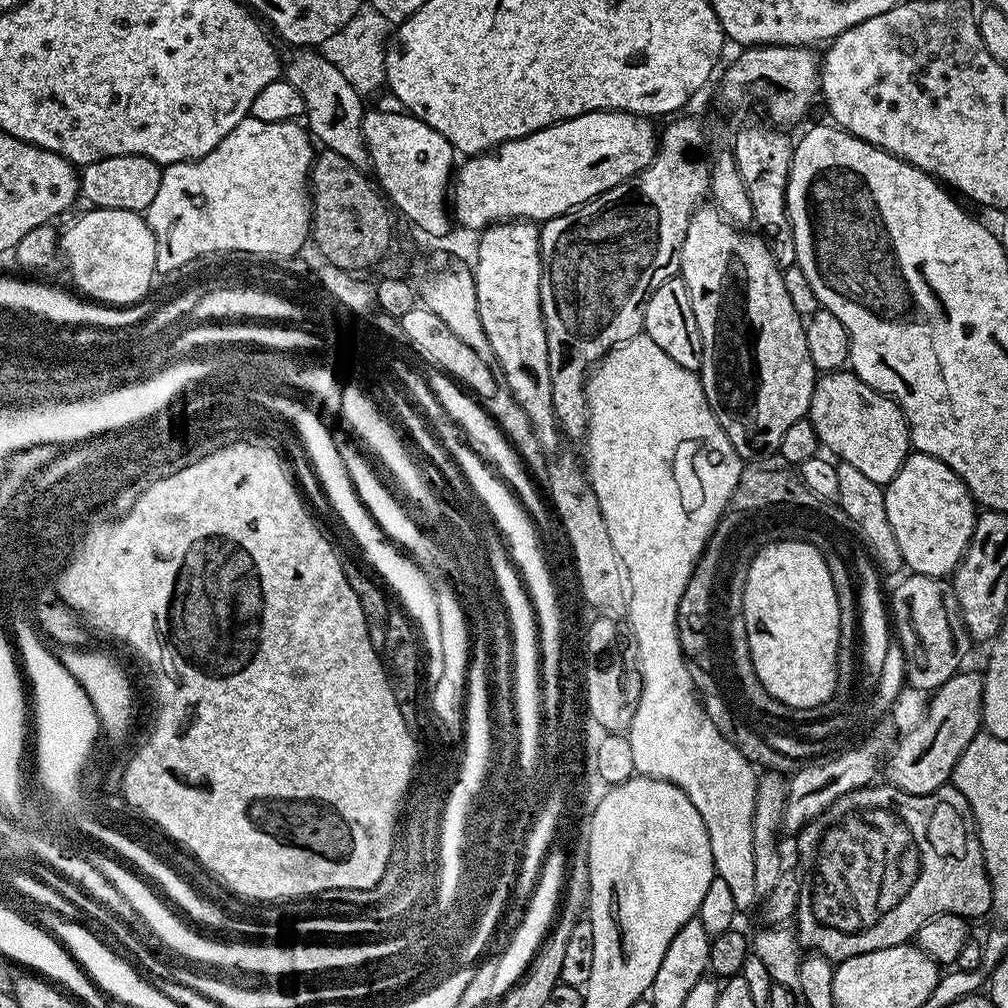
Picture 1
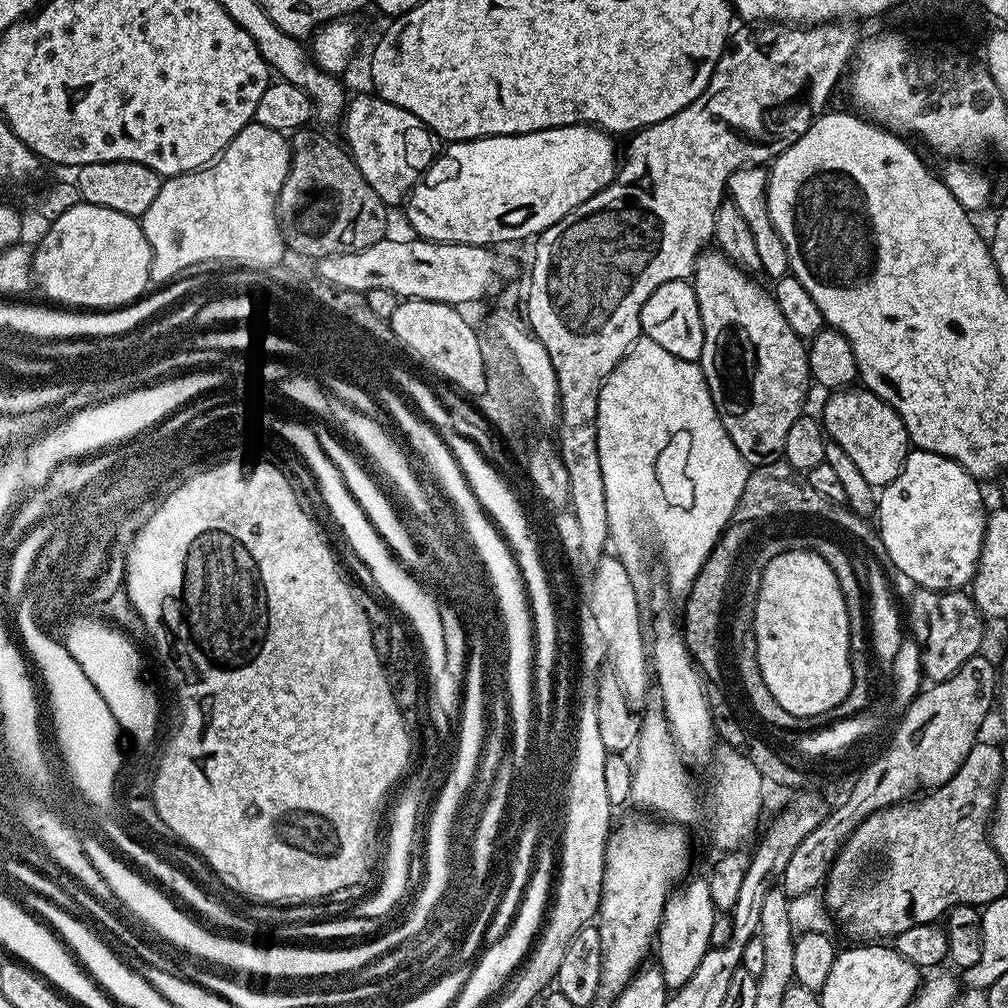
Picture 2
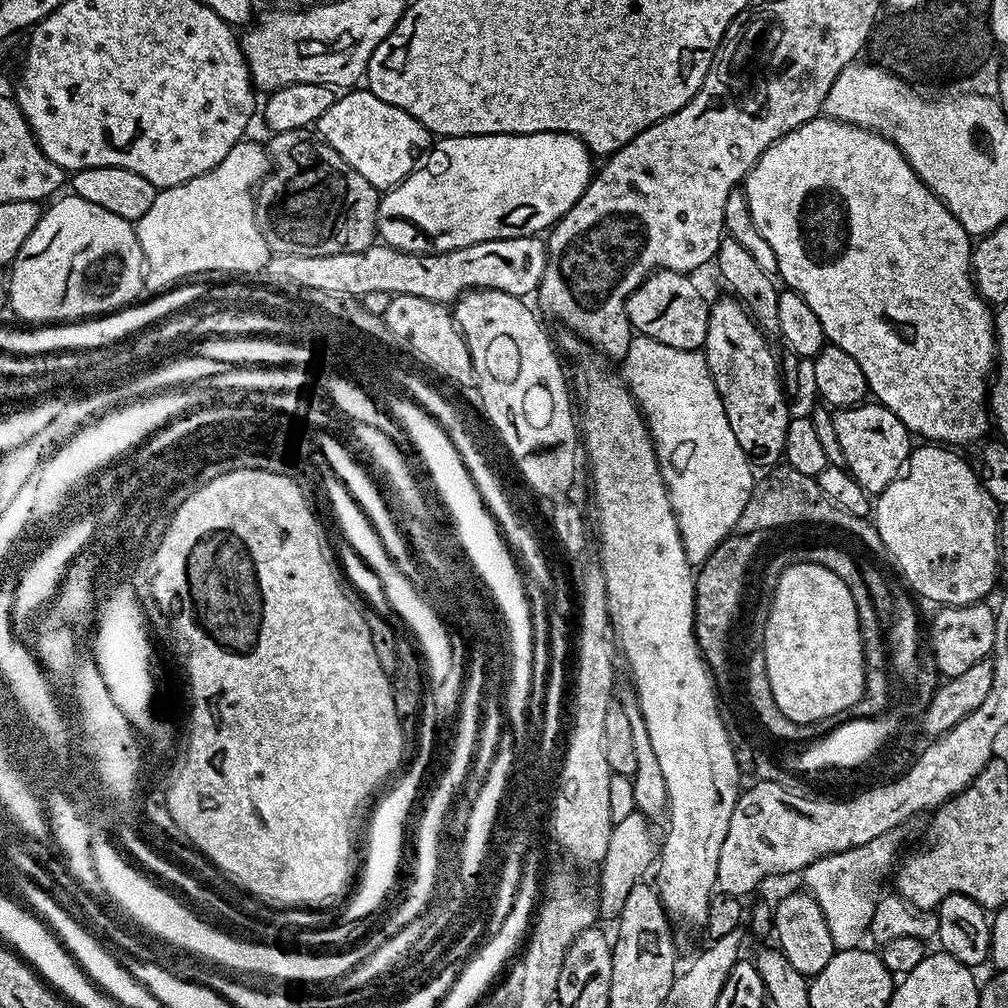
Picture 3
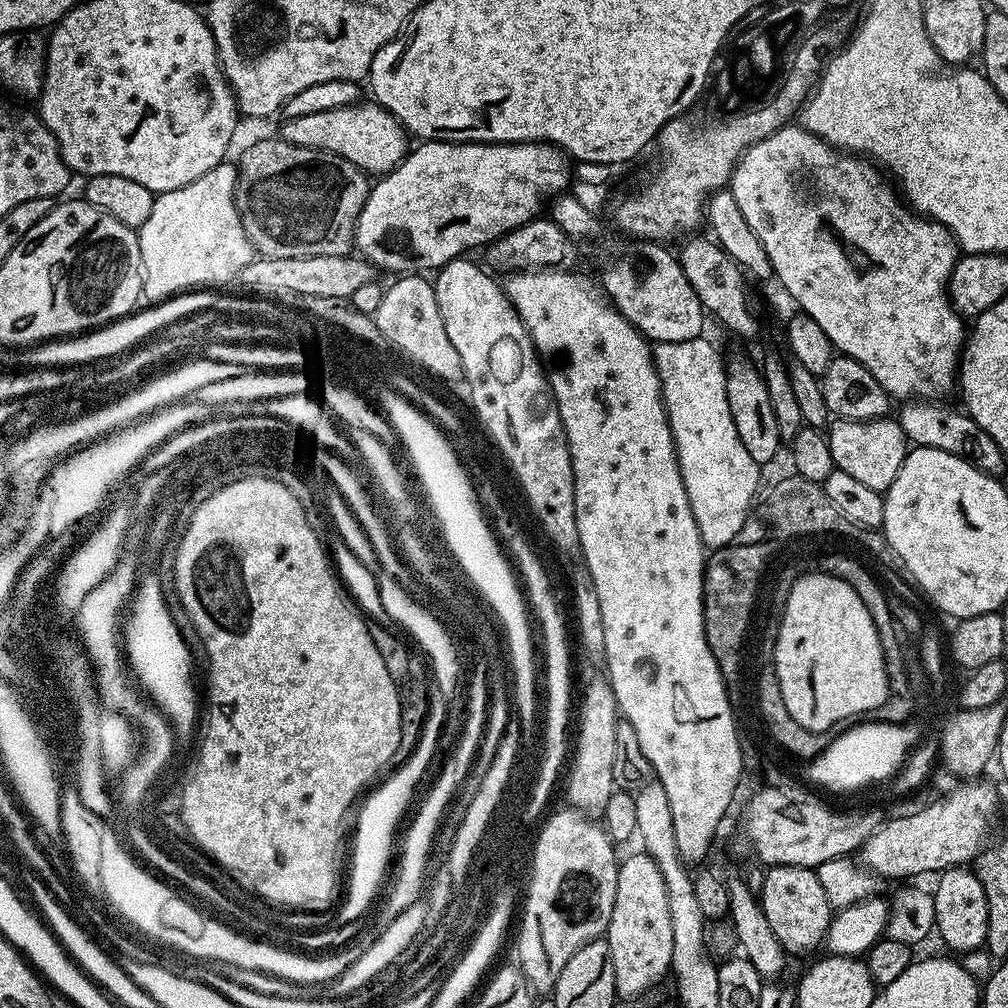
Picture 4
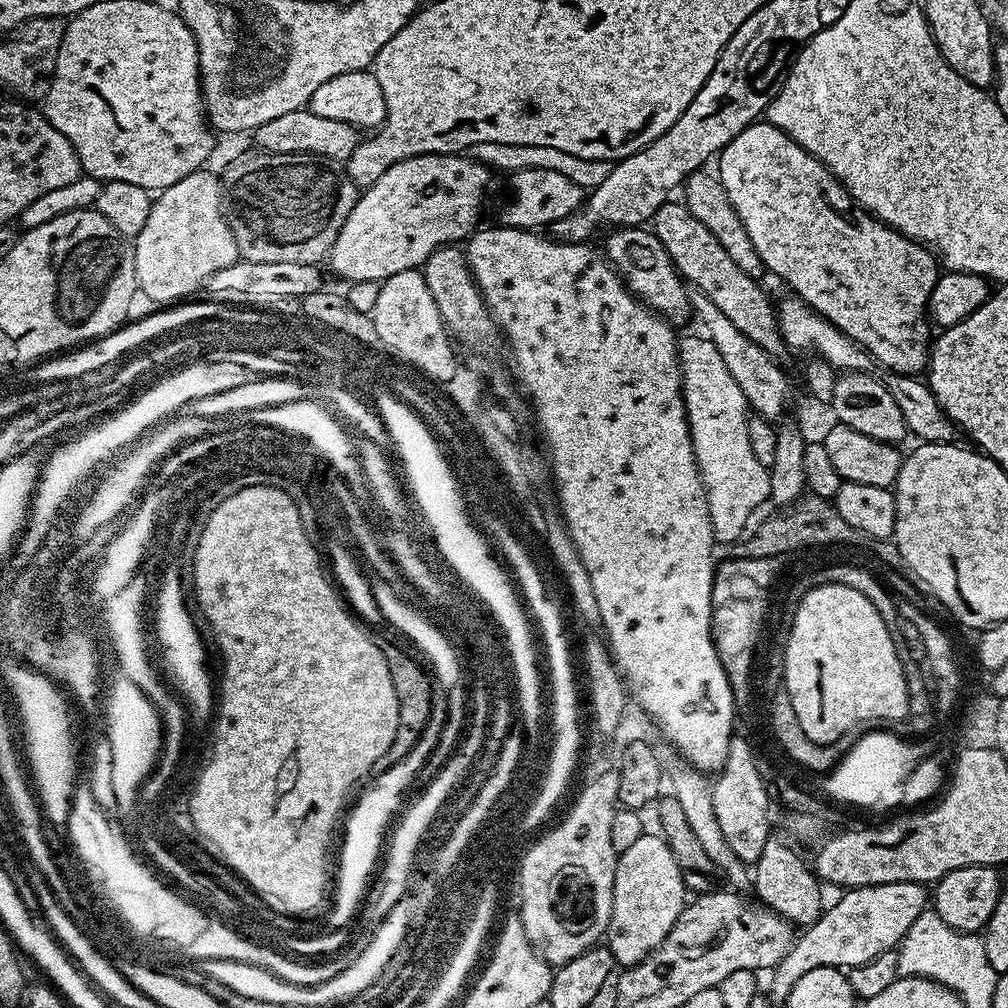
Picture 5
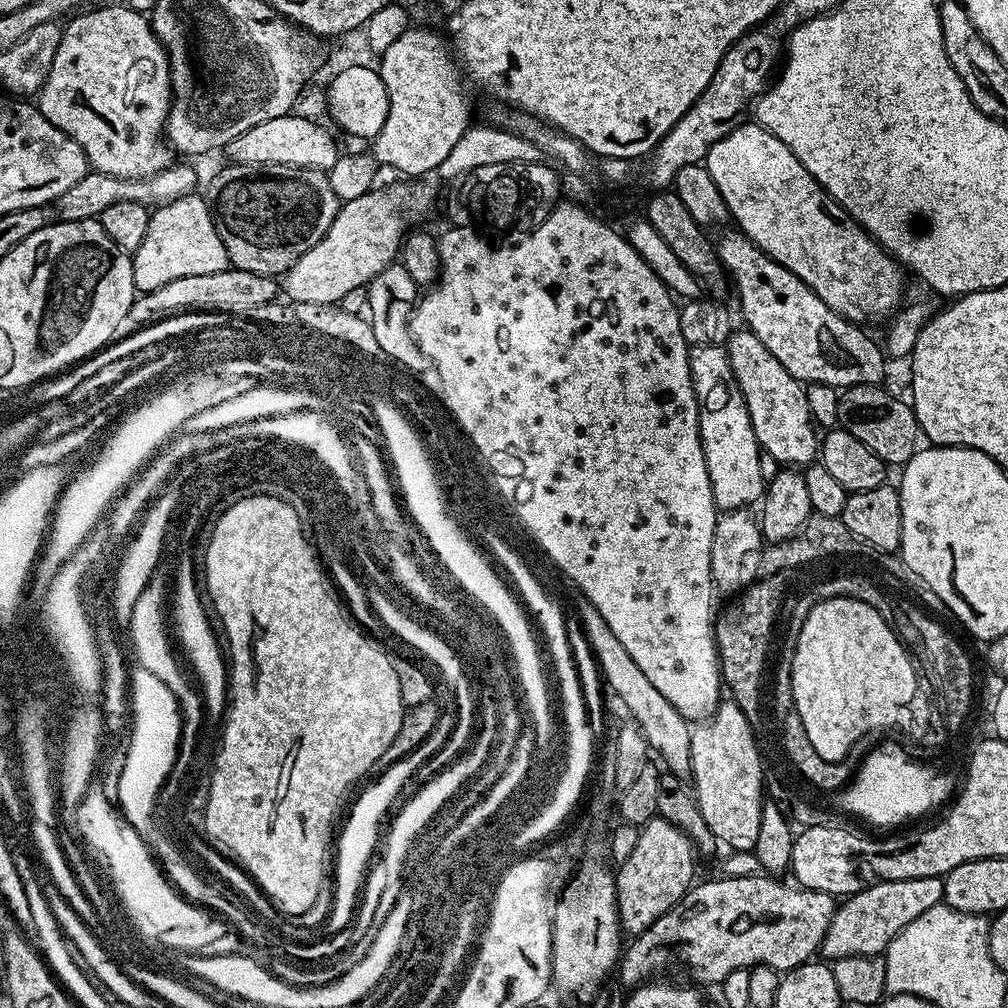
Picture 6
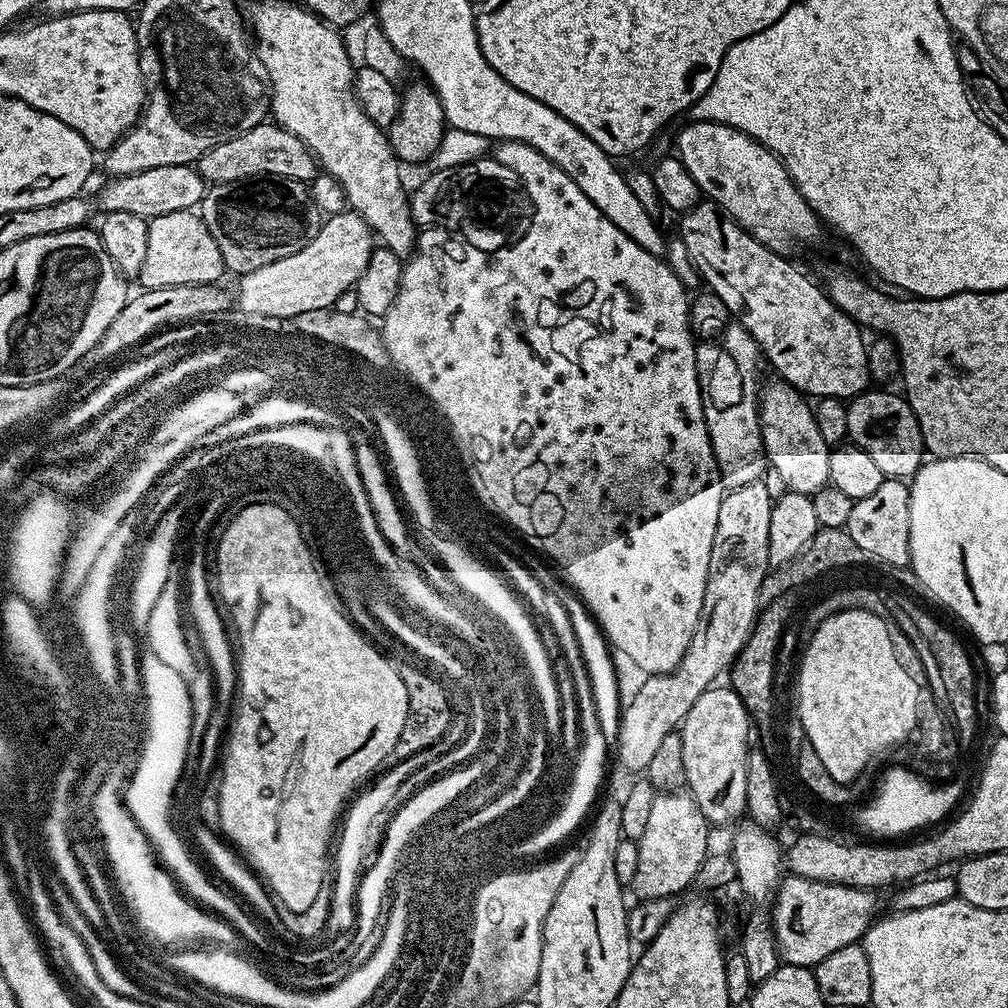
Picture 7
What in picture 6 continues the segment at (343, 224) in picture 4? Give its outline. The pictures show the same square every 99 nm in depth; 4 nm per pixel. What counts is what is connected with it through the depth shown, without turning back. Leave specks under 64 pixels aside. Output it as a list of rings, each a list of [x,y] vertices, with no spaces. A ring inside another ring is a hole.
[[[229,163],[228,168],[224,168],[212,180],[212,185],[206,191],[206,199],[209,208],[212,210],[212,221],[216,223],[216,233],[222,238],[222,242],[226,246],[226,254],[228,255],[228,263],[231,267],[238,270],[246,270],[250,274],[262,274],[263,276],[279,277],[281,274],[294,267],[298,262],[298,258],[302,258],[302,254],[306,254],[306,250],[310,250],[314,246],[318,246],[320,239],[326,234],[326,230],[330,230],[330,226],[334,222],[334,218],[338,214],[342,201],[338,198],[338,194],[334,194],[334,186],[330,186],[330,178],[327,171],[322,168],[295,168],[294,166],[266,166],[259,164],[258,166],[246,166],[245,164]]]

